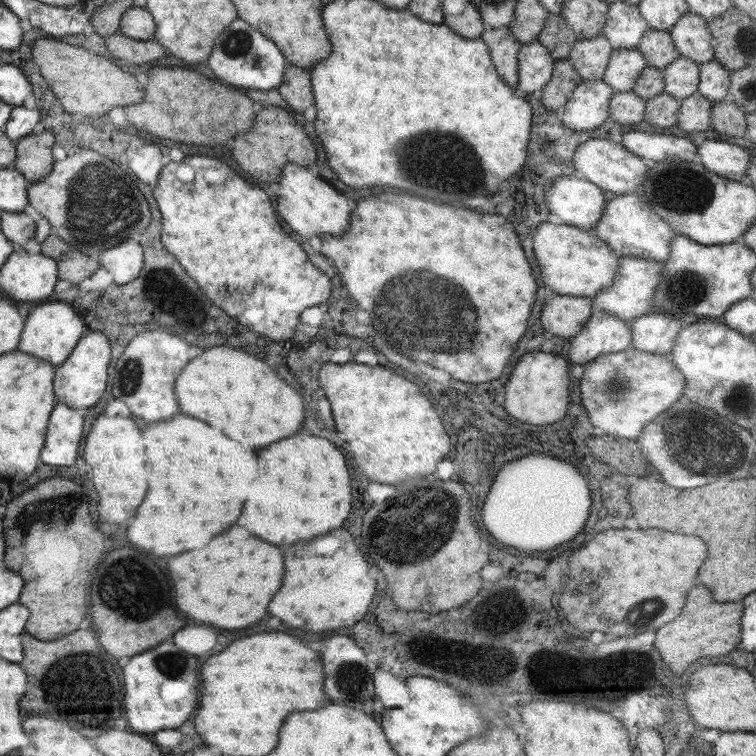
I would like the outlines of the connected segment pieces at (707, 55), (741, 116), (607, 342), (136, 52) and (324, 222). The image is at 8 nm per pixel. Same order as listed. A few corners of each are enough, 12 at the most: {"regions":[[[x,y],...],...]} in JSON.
{"regions":[[[687,12],[667,30],[675,50],[697,64],[714,58],[703,17]],[[728,99],[712,103],[710,129],[746,132],[745,112]],[[595,310],[569,339],[566,359],[584,365],[631,346],[627,322]],[[121,33],[106,38],[115,59],[146,68],[163,58],[155,40],[133,40]],[[297,164],[281,170],[275,210],[307,238],[347,230],[353,206]]]}

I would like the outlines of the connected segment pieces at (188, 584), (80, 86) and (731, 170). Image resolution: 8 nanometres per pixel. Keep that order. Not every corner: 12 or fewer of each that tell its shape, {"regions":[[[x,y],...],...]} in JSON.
{"regions":[[[241,526],[169,558],[175,606],[225,630],[261,620],[281,552]],[[42,36],[33,64],[65,112],[106,118],[143,98],[107,58]],[[717,140],[697,146],[705,170],[746,182],[750,158],[739,146]]]}

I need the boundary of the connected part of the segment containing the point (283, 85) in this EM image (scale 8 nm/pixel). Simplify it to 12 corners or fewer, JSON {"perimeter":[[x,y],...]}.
{"perimeter":[[287,64],[281,98],[303,112],[314,104],[309,70]]}

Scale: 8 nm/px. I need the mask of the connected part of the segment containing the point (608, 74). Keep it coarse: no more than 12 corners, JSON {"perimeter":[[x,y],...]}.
{"perimeter":[[612,49],[602,81],[631,91],[646,66],[635,49]]}

